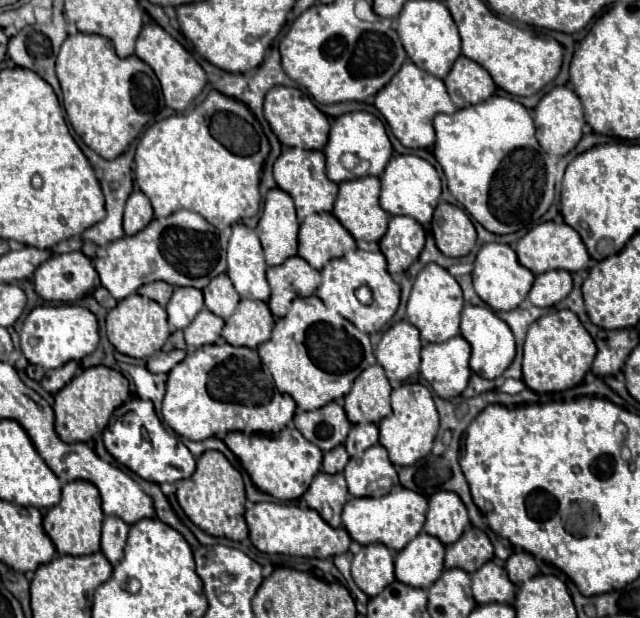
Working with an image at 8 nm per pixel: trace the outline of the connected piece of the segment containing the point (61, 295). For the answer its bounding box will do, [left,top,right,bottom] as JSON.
[33,251,99,301]

